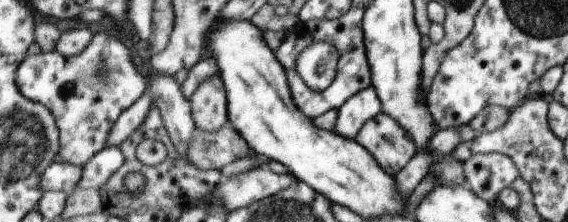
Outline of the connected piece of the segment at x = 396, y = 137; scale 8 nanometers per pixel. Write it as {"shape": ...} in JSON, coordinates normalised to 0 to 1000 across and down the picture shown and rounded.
{"shape":[[[678,509],[646,541],[621,631],[646,671],[662,739],[690,802],[734,685],[725,617]]]}

